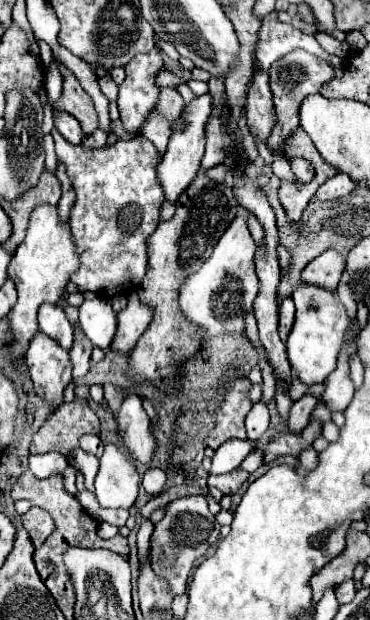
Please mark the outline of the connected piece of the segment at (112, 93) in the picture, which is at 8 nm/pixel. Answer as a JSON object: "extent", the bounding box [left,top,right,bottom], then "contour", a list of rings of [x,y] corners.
{"extent":[98,76,118,101],"contour":[[[104,76],[98,80],[101,92],[111,101],[116,101],[118,97],[118,85],[108,76]]]}

